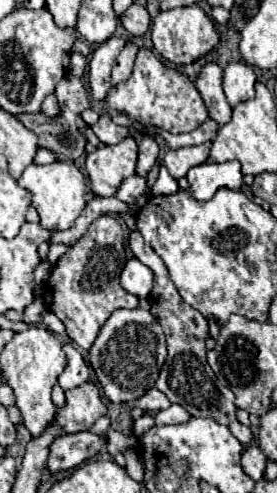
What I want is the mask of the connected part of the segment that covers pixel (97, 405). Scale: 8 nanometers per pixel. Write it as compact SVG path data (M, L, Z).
M91 383L79 385L77 389L65 391L67 403L57 411L57 423L65 433L79 433L93 427L93 423L107 413L99 397L99 389Z

